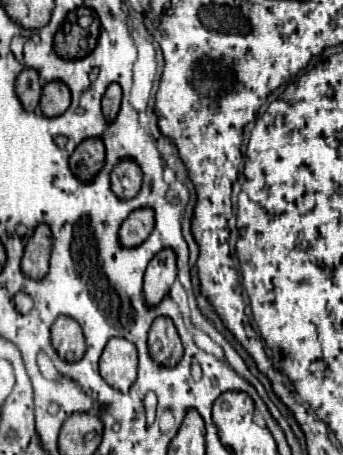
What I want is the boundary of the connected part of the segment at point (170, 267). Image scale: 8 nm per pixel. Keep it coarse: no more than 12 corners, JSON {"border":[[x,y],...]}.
{"border":[[161,249],[145,271],[147,305],[157,305],[177,277],[177,255]]}

